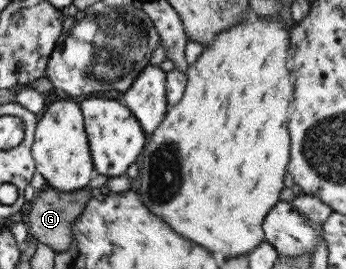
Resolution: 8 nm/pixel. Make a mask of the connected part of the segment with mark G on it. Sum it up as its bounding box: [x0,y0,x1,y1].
[28,187,91,252]

